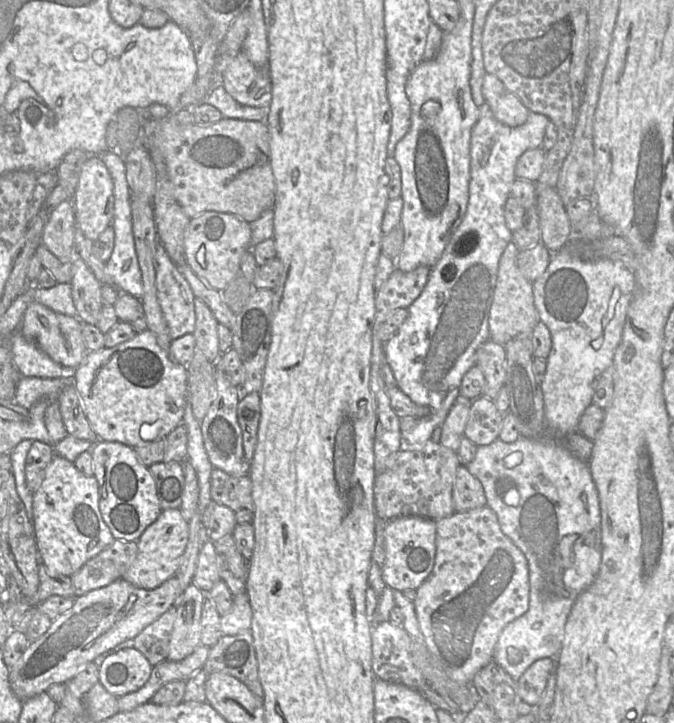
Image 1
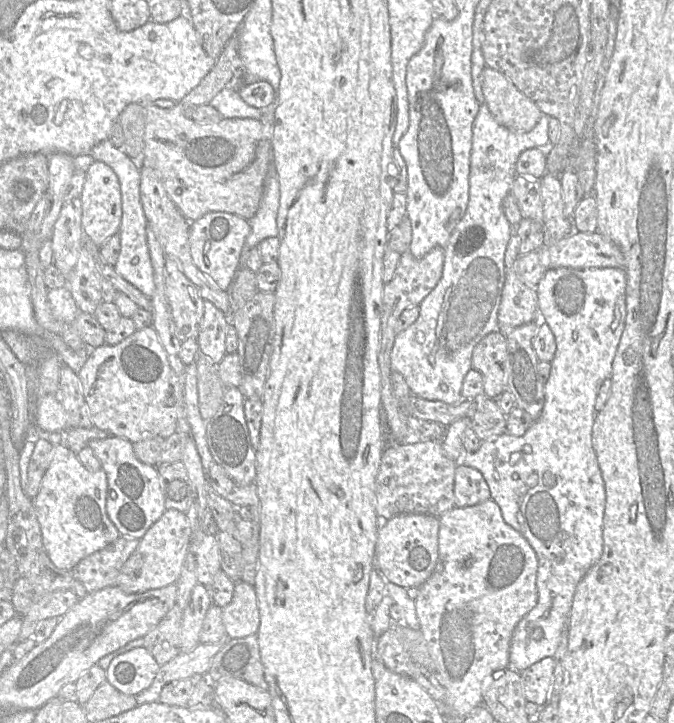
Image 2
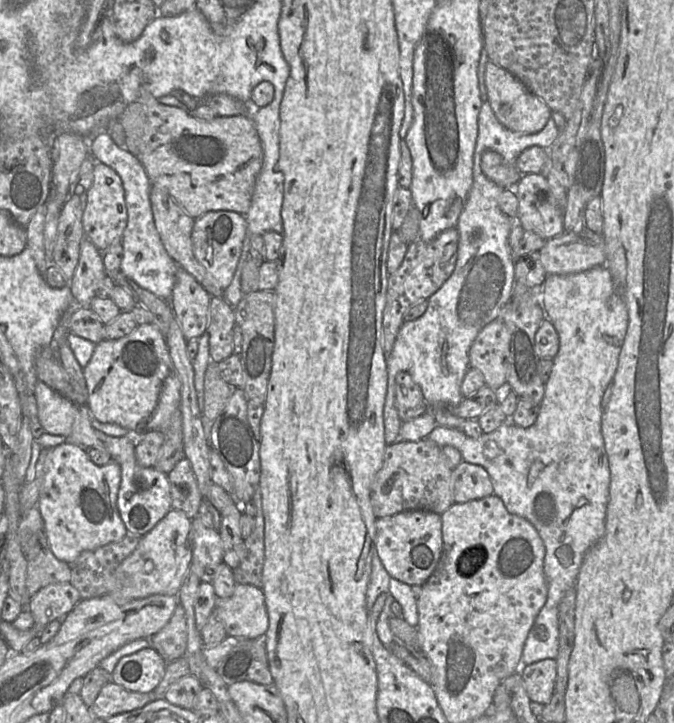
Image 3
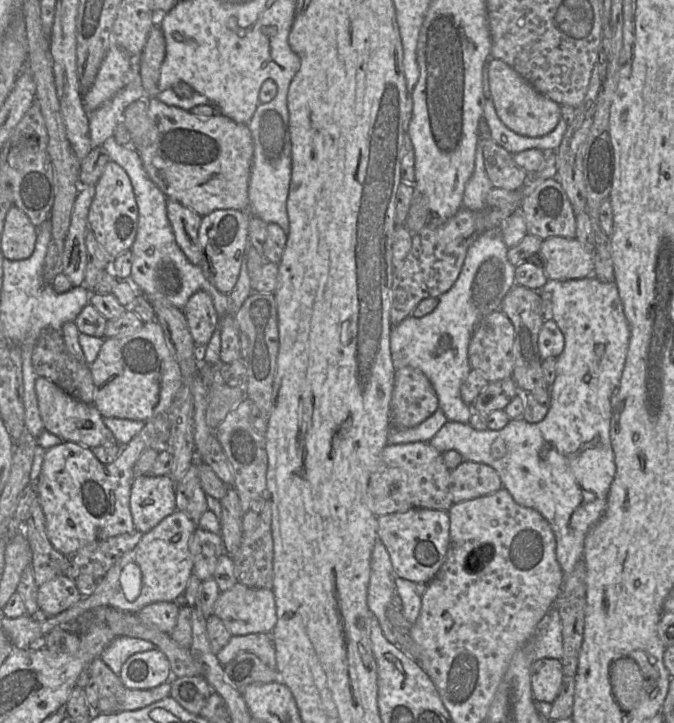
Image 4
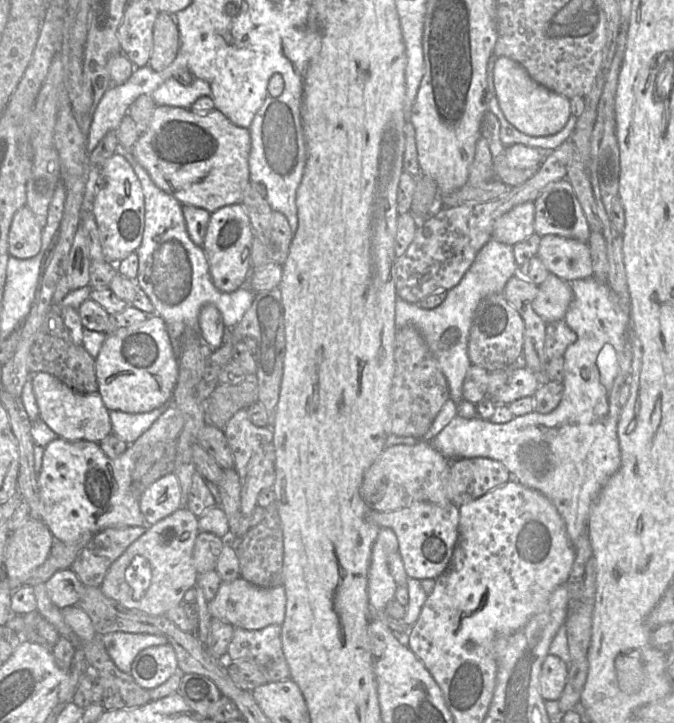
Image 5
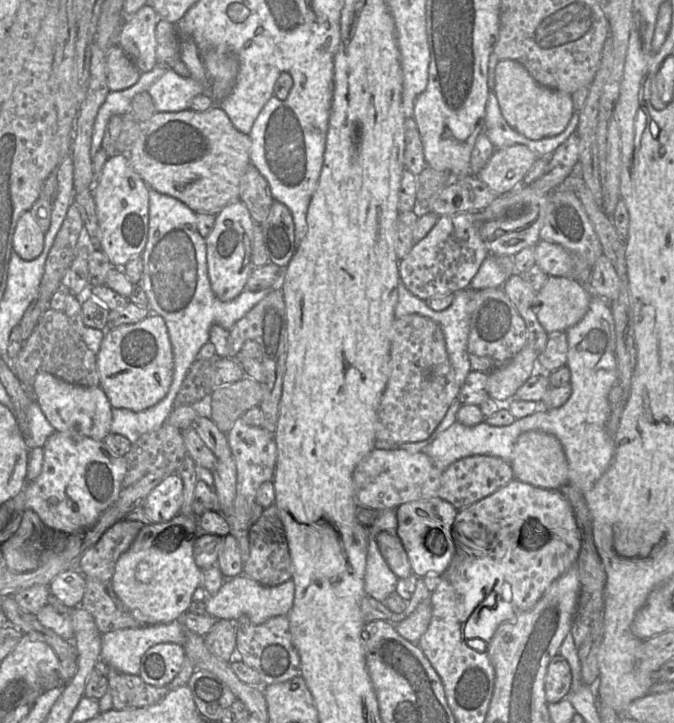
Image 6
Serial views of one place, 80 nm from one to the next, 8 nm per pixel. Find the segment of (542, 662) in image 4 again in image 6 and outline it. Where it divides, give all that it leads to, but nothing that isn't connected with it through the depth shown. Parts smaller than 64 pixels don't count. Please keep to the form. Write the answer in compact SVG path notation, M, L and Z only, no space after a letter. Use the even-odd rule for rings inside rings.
M557 654L547 667L545 676L545 698L547 703L556 703L566 698L571 690L572 673L567 660Z

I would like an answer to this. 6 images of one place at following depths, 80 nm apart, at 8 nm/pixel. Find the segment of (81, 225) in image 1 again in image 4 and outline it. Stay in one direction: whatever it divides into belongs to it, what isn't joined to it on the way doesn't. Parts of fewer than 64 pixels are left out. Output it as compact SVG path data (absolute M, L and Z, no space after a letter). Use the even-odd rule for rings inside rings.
M109 161L95 184L95 195L88 212L88 229L110 259L130 251L138 229L138 206L129 176L116 162Z

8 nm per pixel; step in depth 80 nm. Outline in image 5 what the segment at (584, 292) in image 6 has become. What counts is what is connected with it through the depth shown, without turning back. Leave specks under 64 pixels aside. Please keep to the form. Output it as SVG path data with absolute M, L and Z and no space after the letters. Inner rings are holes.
M549 274L538 288L538 295L533 302L533 309L547 324L561 321L564 320L572 299L573 293L570 283Z

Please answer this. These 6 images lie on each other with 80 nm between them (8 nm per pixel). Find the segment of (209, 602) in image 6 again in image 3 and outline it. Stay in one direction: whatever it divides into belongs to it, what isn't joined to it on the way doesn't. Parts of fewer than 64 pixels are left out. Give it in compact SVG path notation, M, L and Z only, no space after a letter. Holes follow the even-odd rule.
M236 583L233 594L227 599L218 599L214 609L227 636L255 639L268 629L263 590L253 585Z

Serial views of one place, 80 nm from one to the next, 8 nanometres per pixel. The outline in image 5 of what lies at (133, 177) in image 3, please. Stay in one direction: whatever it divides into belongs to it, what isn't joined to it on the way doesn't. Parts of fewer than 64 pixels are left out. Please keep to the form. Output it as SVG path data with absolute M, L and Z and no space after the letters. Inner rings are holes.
M118 143L117 152L124 155L132 166L144 194L145 227L142 242L136 250L139 266L135 283L151 301L154 313L165 321L178 361L178 349L182 346L181 338L185 332L191 330L199 334L199 313L202 306L214 305L224 326L227 329L233 328L251 306L255 292L250 286L241 286L230 293L221 292L214 286L204 249L194 244L187 232L183 205L153 183L130 150L120 148Z

